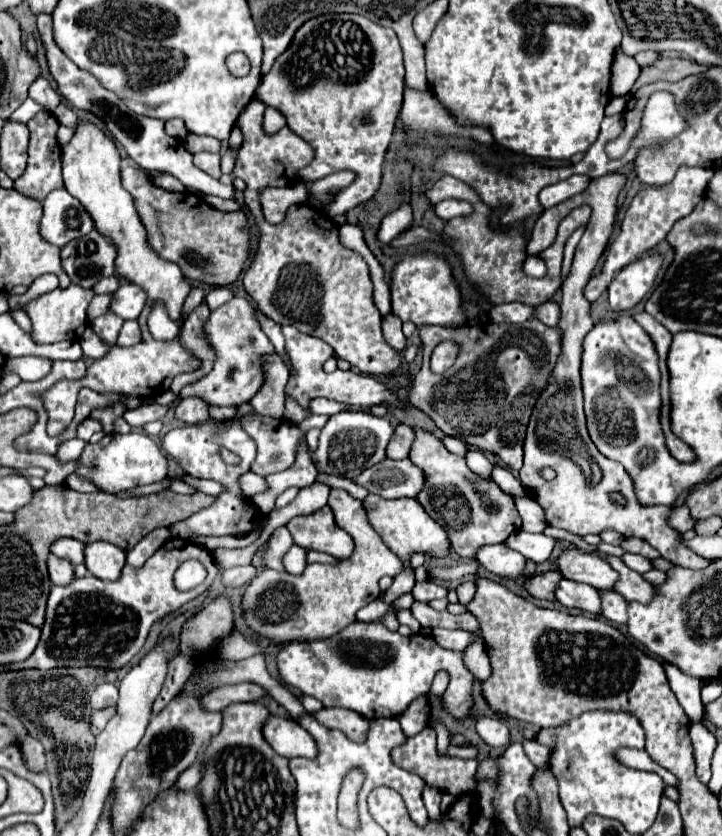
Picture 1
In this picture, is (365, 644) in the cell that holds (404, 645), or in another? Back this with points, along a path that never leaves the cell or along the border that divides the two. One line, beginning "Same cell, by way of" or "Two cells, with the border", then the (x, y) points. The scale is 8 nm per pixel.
Same cell, by way of (385, 655)

